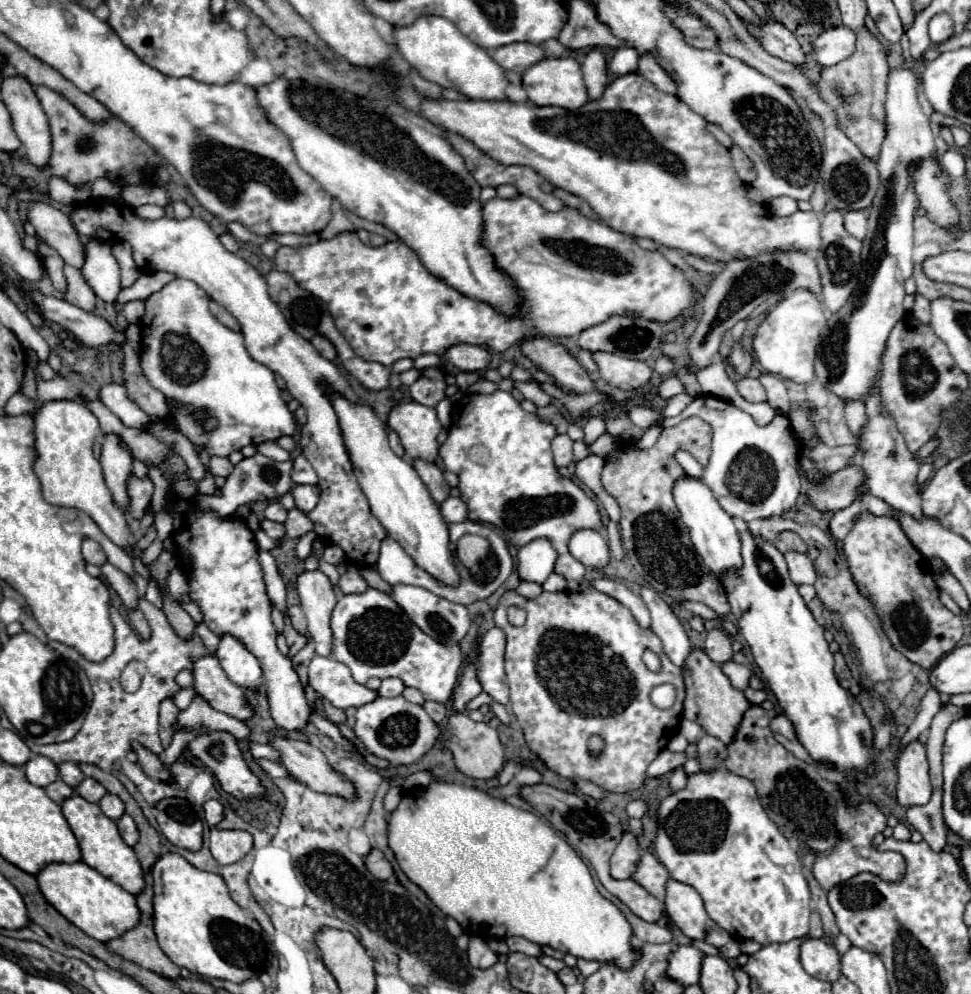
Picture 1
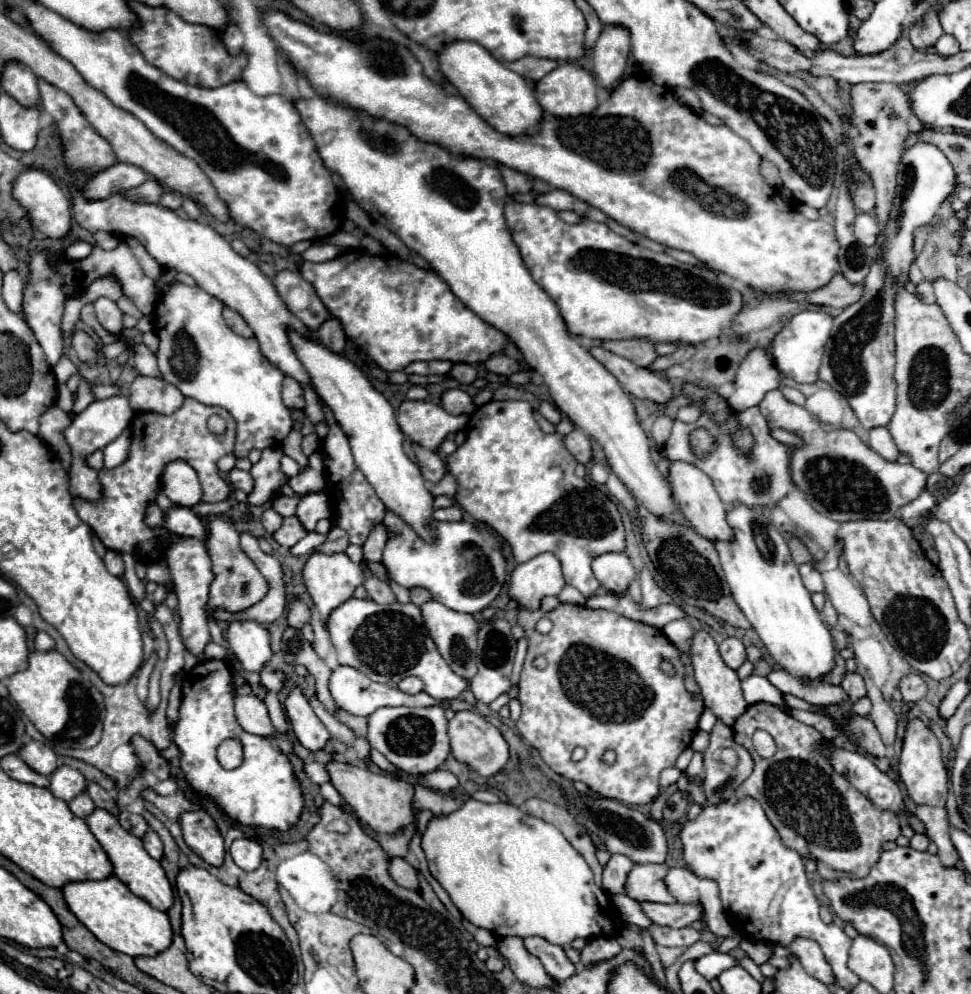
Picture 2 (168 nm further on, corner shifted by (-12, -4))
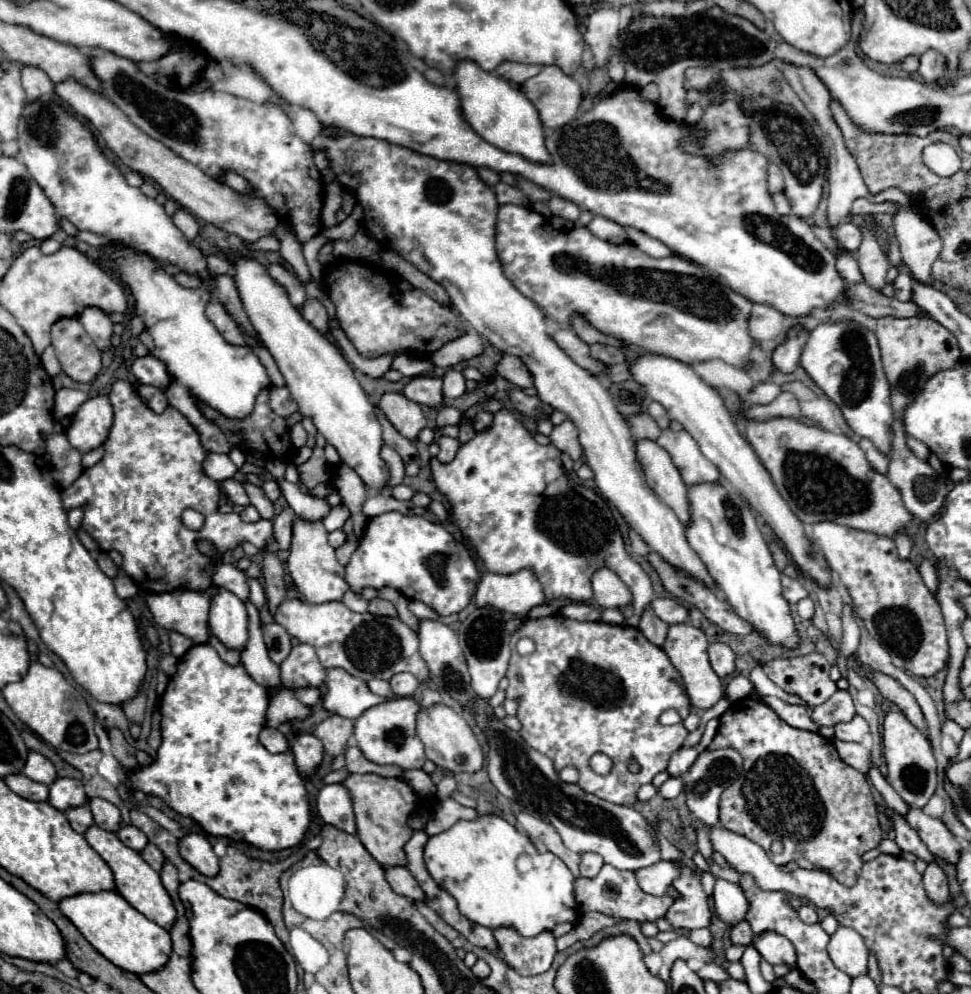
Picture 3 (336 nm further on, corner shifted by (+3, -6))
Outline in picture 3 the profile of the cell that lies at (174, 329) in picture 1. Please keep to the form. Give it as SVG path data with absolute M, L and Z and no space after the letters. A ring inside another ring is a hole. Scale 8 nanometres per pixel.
M119 244L113 250L111 260L115 262L115 270L121 274L121 280L129 286L135 296L137 316L143 320L147 332L153 336L155 350L153 358L165 362L167 374L171 382L165 390L169 404L197 426L201 436L201 444L209 452L229 454L235 446L245 444L245 434L225 432L213 420L205 418L203 410L197 408L195 402L203 402L209 408L217 410L225 418L243 420L253 408L261 390L271 386L271 378L267 376L265 366L259 362L257 354L251 346L233 346L221 338L217 328L205 316L205 306L211 300L211 294L205 288L181 288L169 274L163 272L161 266L153 262L147 254L137 254L135 250Z

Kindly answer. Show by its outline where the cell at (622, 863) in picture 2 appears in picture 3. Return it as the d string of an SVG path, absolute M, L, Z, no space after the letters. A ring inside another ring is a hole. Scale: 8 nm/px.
M583 854L581 856L581 876L583 878L595 878L599 874L599 870L603 868L603 858L599 854Z

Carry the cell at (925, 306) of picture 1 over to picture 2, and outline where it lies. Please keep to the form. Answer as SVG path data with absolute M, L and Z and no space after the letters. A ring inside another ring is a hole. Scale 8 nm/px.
M922 280L920 284L916 284L916 296L918 296L922 302L926 302L926 304L934 304L934 302L936 302L932 284L930 284L928 280Z

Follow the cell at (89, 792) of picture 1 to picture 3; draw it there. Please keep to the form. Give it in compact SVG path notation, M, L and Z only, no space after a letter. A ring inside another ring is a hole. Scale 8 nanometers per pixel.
M205 644L205 646L193 646L177 664L177 672L171 676L169 684L167 684L167 690L163 694L163 702L161 702L161 714L163 714L163 720L161 720L161 746L157 750L157 760L147 766L147 768L141 768L141 770L135 770L135 772L129 772L127 776L127 786L129 790L141 790L145 794L155 794L159 798L163 798L167 802L167 806L171 806L175 812L183 814L183 816L189 816L193 818L207 834L211 836L225 836L225 838L231 838L231 840L245 840L261 850L283 850L283 848L291 848L291 846L297 846L305 832L307 832L307 826L309 826L309 802L307 802L307 790L303 786L303 778L299 776L297 772L297 766L295 766L295 758L291 752L285 752L285 754L271 754L267 752L257 736L259 732L263 730L265 726L265 710L267 710L267 704L269 704L269 692L255 684L243 666L229 666L225 664L219 654L215 652L215 648L211 644Z

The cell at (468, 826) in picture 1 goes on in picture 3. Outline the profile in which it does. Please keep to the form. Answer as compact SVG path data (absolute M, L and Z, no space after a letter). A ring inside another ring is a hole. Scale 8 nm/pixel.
M483 814L483 816L477 816L475 820L459 820L455 826L451 826L449 830L441 832L441 834L435 834L435 836L429 836L427 844L425 844L425 864L427 864L427 872L431 874L431 878L439 884L439 888L443 888L445 892L449 892L455 900L457 900L457 908L459 912L469 918L471 922L479 924L479 926L485 926L485 928L513 928L517 930L519 936L539 936L541 932L547 932L547 930L553 930L557 924L565 924L565 922L571 922L575 924L577 918L579 918L579 902L575 900L575 888L573 888L573 882L575 882L575 876L571 874L571 870L565 866L565 862L561 858L557 858L553 852L539 852L537 844L525 836L523 832L519 832L513 824L509 824L505 818L497 816L497 814Z

